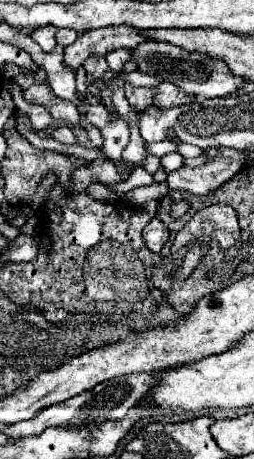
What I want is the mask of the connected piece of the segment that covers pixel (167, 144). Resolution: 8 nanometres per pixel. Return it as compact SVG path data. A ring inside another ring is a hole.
M160 141L145 144L145 148L150 155L162 157L164 155L177 152L177 143L171 141Z

